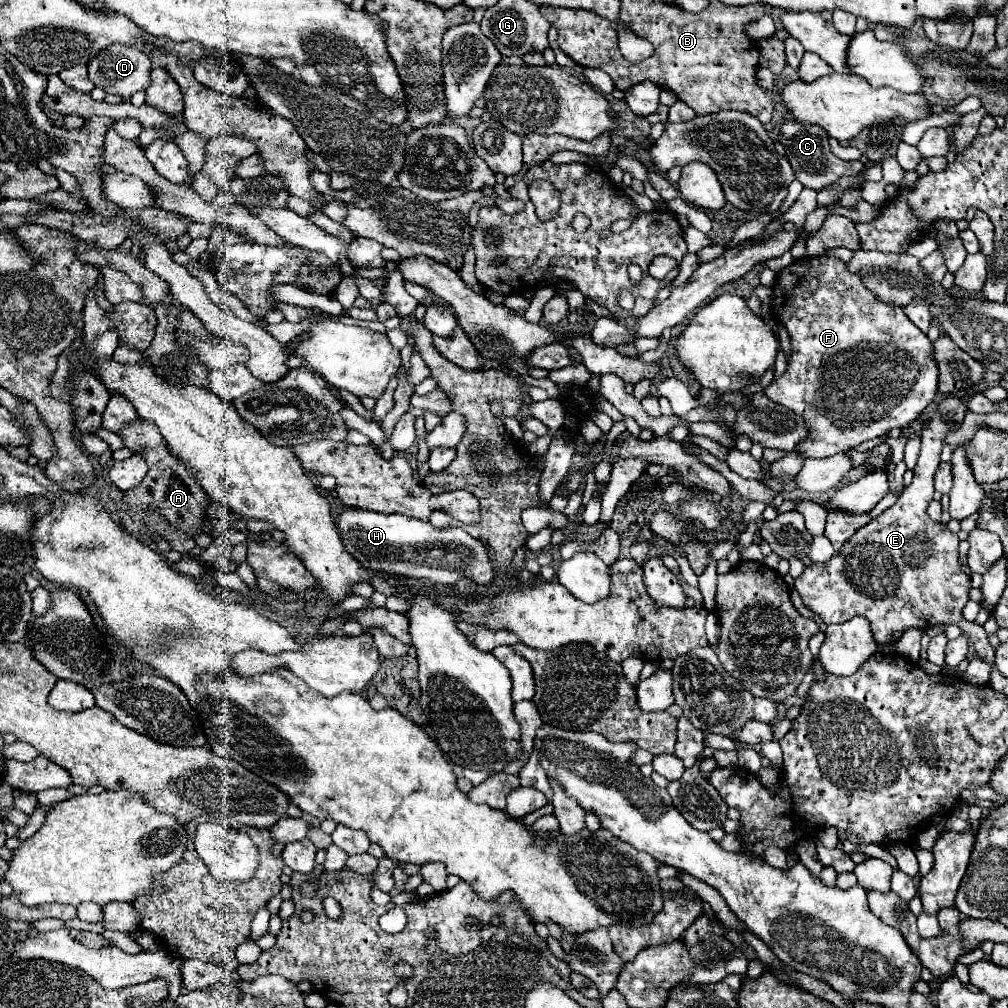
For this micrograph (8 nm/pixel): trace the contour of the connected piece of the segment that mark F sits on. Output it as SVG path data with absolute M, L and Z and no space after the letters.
M829 255L795 261L777 277L771 311L791 335L791 359L785 375L771 381L763 393L805 419L809 437L799 445L803 457L831 457L893 427L905 429L935 399L939 369L933 361L933 343L905 317L903 309L879 301L865 289L859 275L849 273L843 261Z

